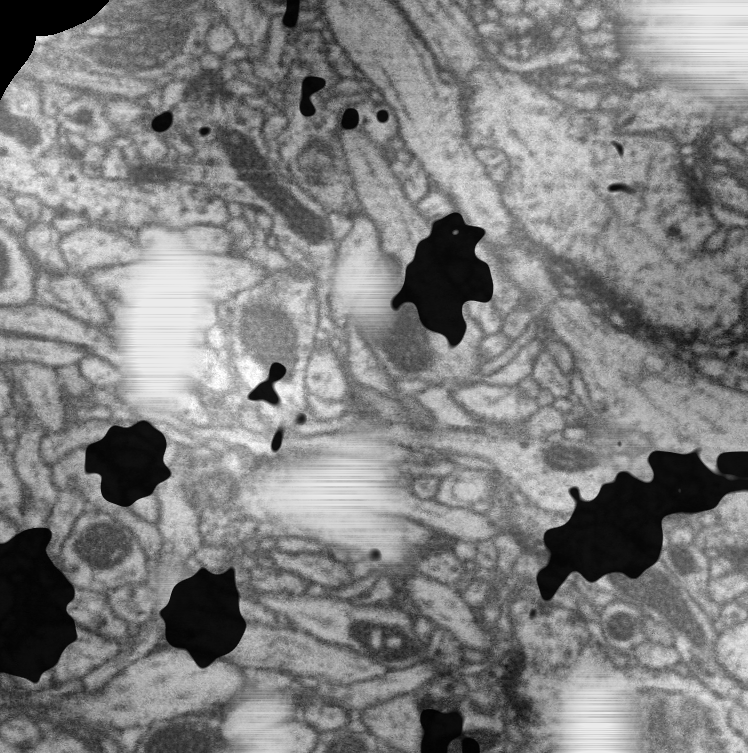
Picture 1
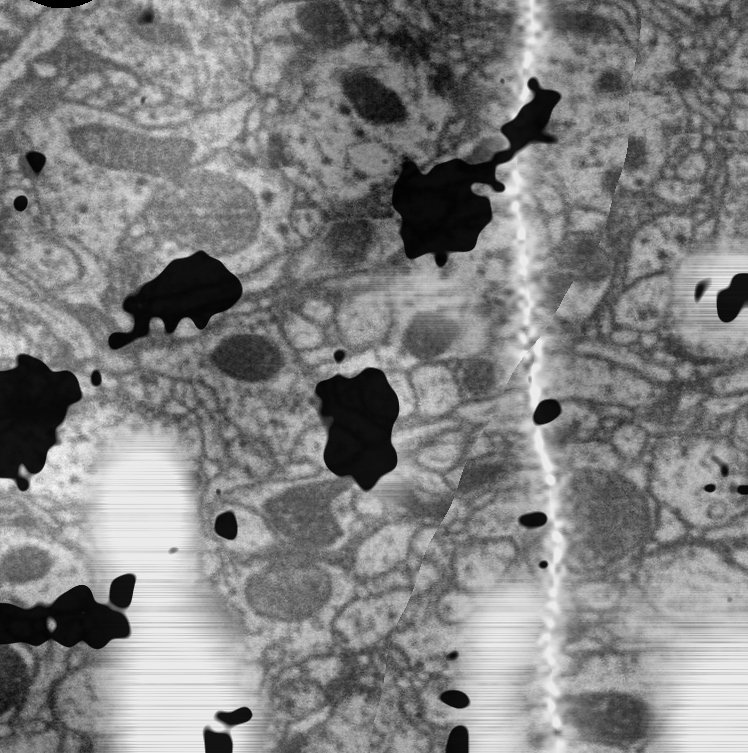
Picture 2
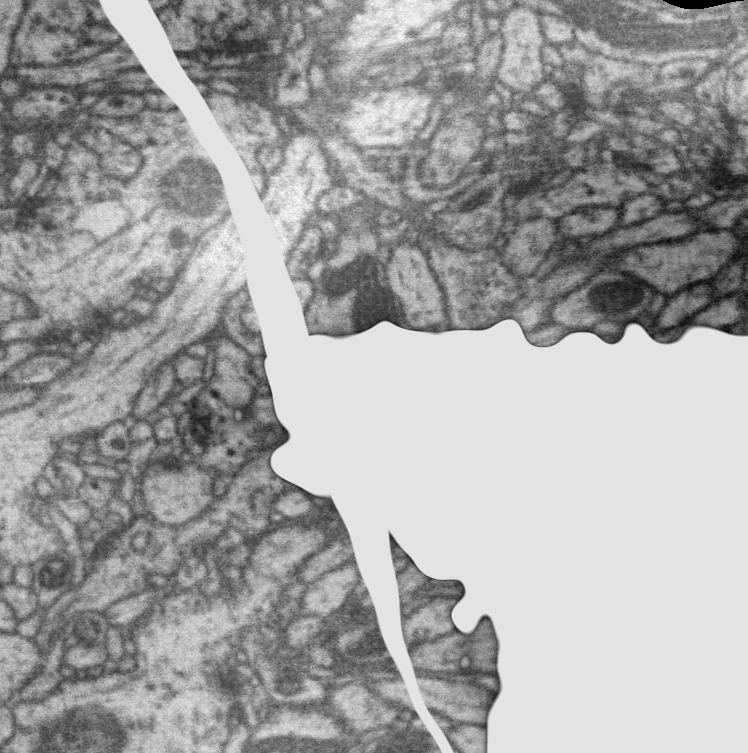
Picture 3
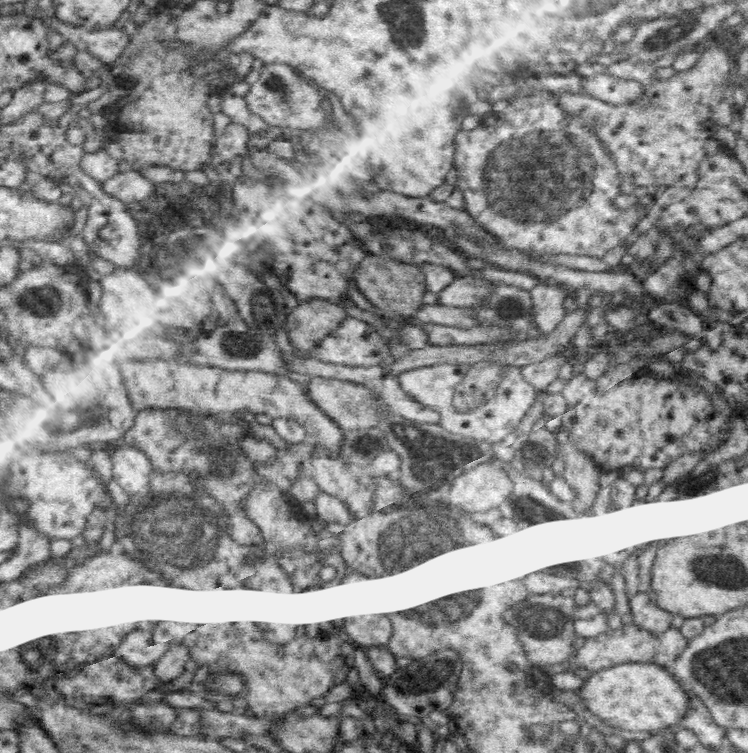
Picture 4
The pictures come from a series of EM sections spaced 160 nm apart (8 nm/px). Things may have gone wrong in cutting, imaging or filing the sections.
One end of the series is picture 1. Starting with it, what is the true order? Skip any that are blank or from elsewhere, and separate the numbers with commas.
1, 3, 4, 2

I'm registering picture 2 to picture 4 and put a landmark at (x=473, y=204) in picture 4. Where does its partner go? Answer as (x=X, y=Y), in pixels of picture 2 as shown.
(x=273, y=241)

